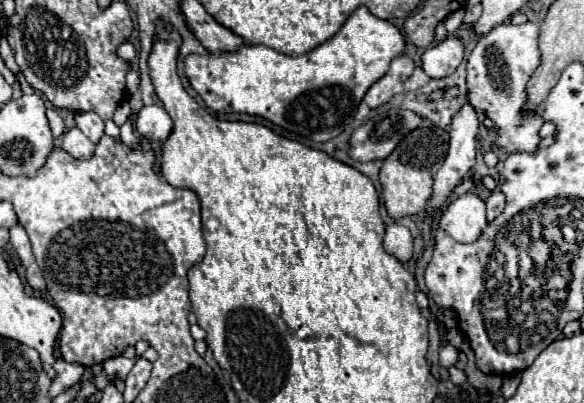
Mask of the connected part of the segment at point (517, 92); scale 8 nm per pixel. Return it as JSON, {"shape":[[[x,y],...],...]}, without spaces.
{"shape":[[[531,21],[523,25],[513,25],[513,23],[497,25],[487,35],[479,37],[467,61],[469,101],[475,109],[483,109],[483,113],[495,121],[499,129],[495,145],[499,145],[507,153],[515,153],[515,151],[535,153],[537,143],[541,141],[539,129],[543,125],[543,117],[541,117],[543,109],[539,107],[537,111],[529,111],[529,113],[519,111],[527,99],[525,83],[529,81],[529,77],[533,75],[533,71],[541,61],[537,37],[539,37],[539,25]]]}

